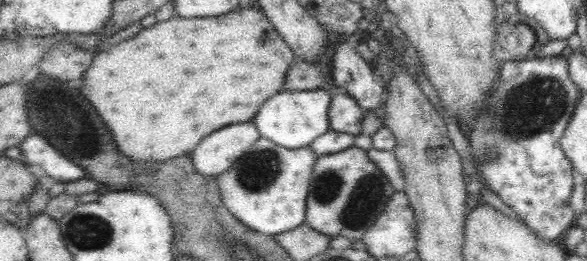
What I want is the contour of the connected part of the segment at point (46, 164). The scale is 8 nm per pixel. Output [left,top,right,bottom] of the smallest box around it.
[18,130,87,188]

